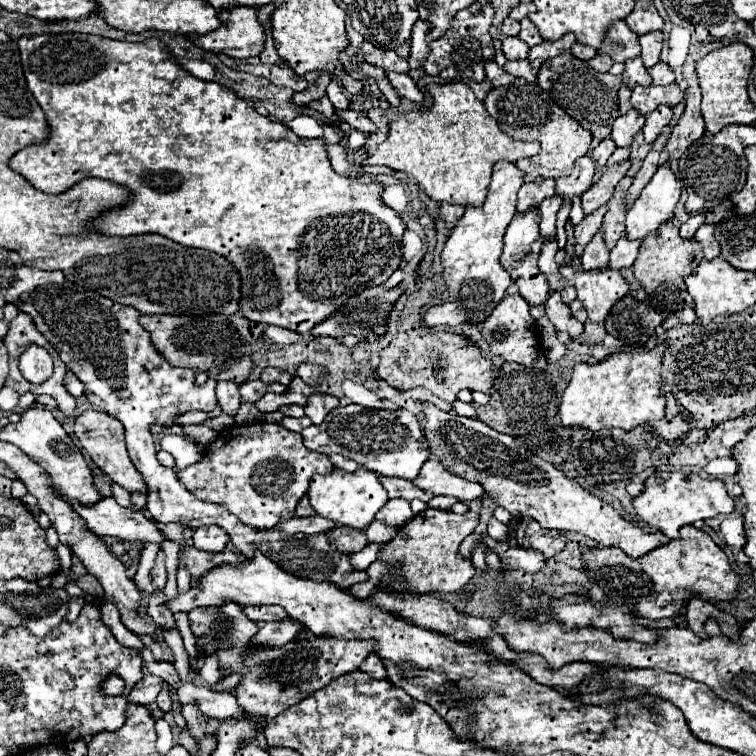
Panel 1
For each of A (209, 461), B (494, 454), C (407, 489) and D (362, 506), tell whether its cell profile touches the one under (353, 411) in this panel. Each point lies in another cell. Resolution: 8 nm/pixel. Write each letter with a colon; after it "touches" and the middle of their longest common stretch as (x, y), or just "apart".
A: touches (311, 449)
B: touches (428, 448)
C: touches (396, 477)
D: touches (369, 469)

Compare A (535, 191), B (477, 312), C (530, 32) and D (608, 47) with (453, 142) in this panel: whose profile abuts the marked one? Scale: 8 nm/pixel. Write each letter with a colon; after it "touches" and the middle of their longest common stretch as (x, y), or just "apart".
A: apart
B: touches (489, 182)
C: apart
D: apart

